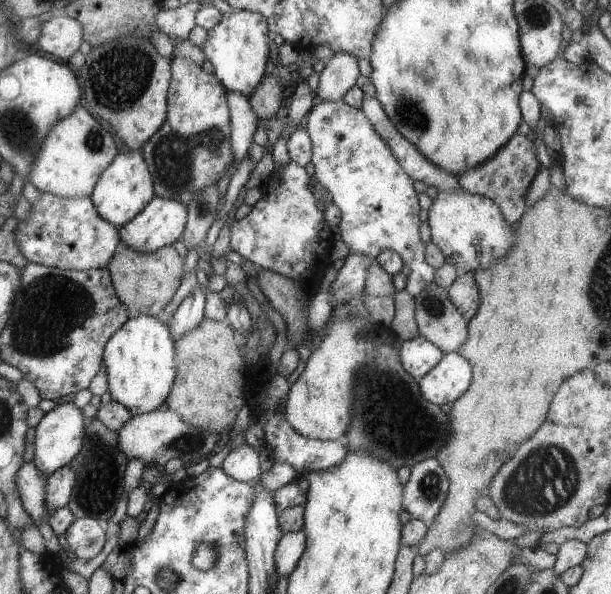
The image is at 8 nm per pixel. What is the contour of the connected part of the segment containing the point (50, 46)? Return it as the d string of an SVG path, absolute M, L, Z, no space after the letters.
M54 17L43 21L34 50L55 59L67 60L83 41L83 26L71 17Z

